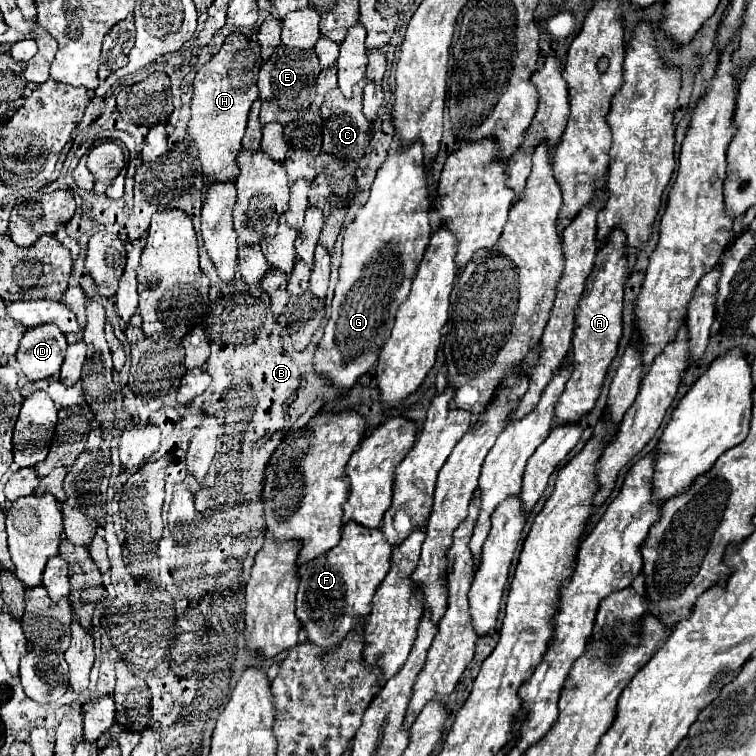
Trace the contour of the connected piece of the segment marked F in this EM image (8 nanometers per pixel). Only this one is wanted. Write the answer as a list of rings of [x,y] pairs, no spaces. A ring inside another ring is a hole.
[[[348,522],[342,528],[342,540],[338,546],[300,568],[296,616],[304,624],[308,640],[324,650],[334,648],[356,626],[358,618],[366,620],[372,608],[372,596],[390,570],[390,552],[392,546],[380,528]]]

